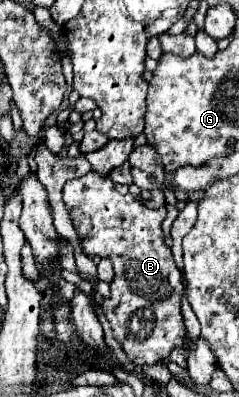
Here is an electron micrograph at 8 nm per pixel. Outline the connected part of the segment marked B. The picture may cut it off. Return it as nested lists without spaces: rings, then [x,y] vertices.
[[[89,171],[83,177],[71,179],[63,187],[63,201],[67,211],[79,209],[91,217],[91,231],[87,237],[81,239],[83,251],[87,257],[107,257],[113,263],[113,281],[109,283],[111,295],[103,297],[101,303],[95,301],[93,297],[93,309],[101,309],[103,315],[107,317],[113,337],[121,343],[125,355],[135,363],[135,365],[153,365],[159,361],[165,361],[173,349],[185,345],[185,319],[181,315],[181,297],[183,297],[183,275],[181,269],[175,265],[171,247],[165,243],[165,233],[163,233],[163,219],[165,219],[165,207],[151,209],[147,207],[139,197],[127,193],[121,195],[115,191],[113,181],[109,177],[99,175],[97,171]]]

